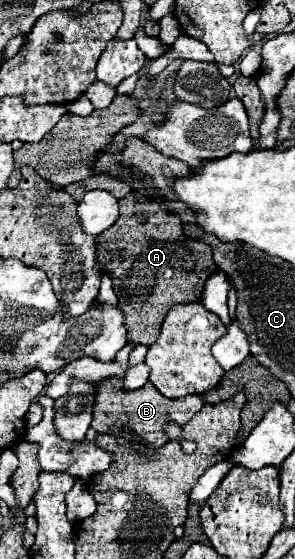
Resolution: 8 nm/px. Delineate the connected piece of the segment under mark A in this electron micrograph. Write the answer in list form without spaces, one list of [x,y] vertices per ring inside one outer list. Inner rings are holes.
[[[129,193],[127,197],[123,197],[119,201],[119,209],[121,215],[115,221],[115,225],[111,225],[107,231],[103,231],[99,235],[99,253],[97,253],[97,261],[101,265],[103,271],[111,273],[113,277],[113,285],[115,291],[119,293],[119,303],[121,309],[127,317],[127,329],[129,329],[129,341],[139,341],[141,345],[153,345],[161,333],[161,323],[167,315],[167,311],[177,305],[177,303],[197,303],[201,299],[205,281],[217,273],[217,265],[213,261],[211,255],[211,247],[203,241],[191,239],[185,235],[181,219],[169,211],[165,211],[159,203],[155,203],[153,199],[145,197],[143,193]],[[121,251],[131,251],[129,259],[125,259],[121,255]]]

